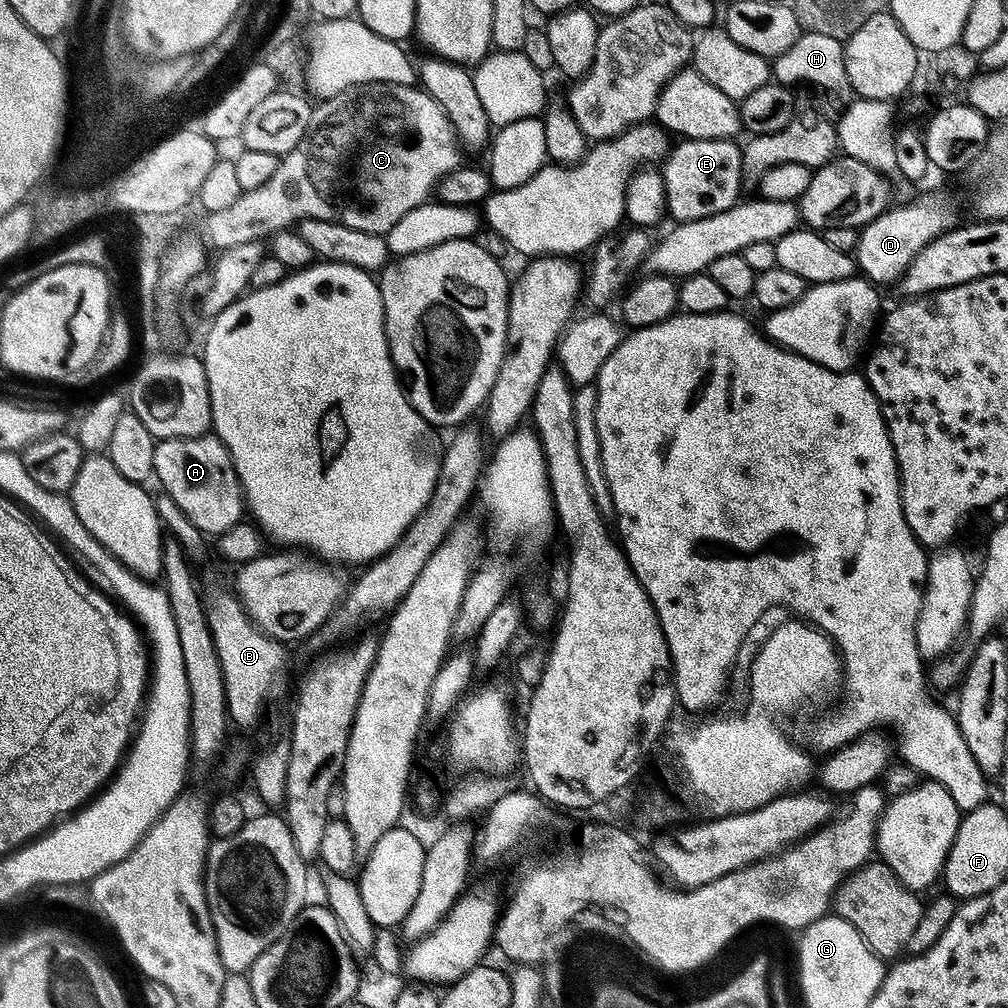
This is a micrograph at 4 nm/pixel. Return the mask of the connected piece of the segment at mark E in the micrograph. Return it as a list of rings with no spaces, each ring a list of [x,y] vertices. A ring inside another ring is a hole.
[[[687,138],[679,141],[680,145],[673,147],[662,160],[662,175],[664,189],[666,190],[666,209],[673,221],[701,220],[733,208],[741,199],[740,183],[746,180],[744,175],[744,154],[741,145],[735,139],[731,140],[690,140]]]

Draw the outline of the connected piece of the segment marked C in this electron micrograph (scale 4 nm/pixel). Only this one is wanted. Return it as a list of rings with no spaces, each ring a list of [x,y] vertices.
[[[389,83],[366,84],[363,87],[353,88],[351,91],[342,92],[336,97],[331,97],[329,100],[319,101],[319,103],[313,107],[310,126],[306,130],[302,142],[298,142],[298,146],[294,146],[294,150],[290,150],[285,154],[280,161],[278,170],[274,170],[274,175],[270,178],[270,182],[258,186],[258,190],[250,190],[249,192],[241,191],[237,201],[232,203],[231,206],[226,206],[226,210],[207,213],[207,215],[203,217],[205,220],[204,225],[200,228],[201,237],[199,236],[199,239],[203,241],[209,249],[216,248],[215,250],[223,250],[225,248],[233,248],[234,246],[242,246],[242,242],[260,242],[265,238],[271,238],[275,236],[277,232],[291,229],[301,220],[325,219],[325,217],[344,224],[347,227],[353,227],[354,230],[384,236],[404,214],[409,213],[410,210],[424,203],[433,195],[434,189],[439,185],[440,179],[443,178],[443,176],[450,174],[455,168],[461,167],[462,160],[460,160],[460,152],[462,153],[462,145],[456,138],[456,131],[450,122],[450,118],[442,110],[442,106],[438,106],[436,99],[433,98],[429,92],[425,92],[423,87],[394,85]]]

